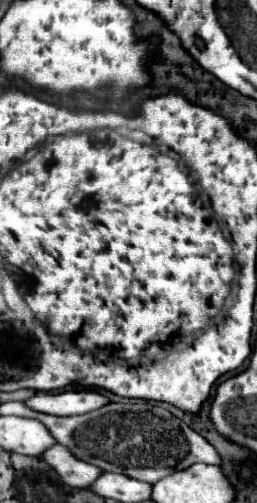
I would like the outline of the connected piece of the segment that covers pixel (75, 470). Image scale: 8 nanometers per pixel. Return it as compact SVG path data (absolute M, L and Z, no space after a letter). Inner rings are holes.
M58 443L42 451L38 457L58 473L64 485L70 487L88 487L90 481L94 481L94 477L102 473L100 469L94 469L94 465L86 465L72 453L66 453L66 449L60 449Z

